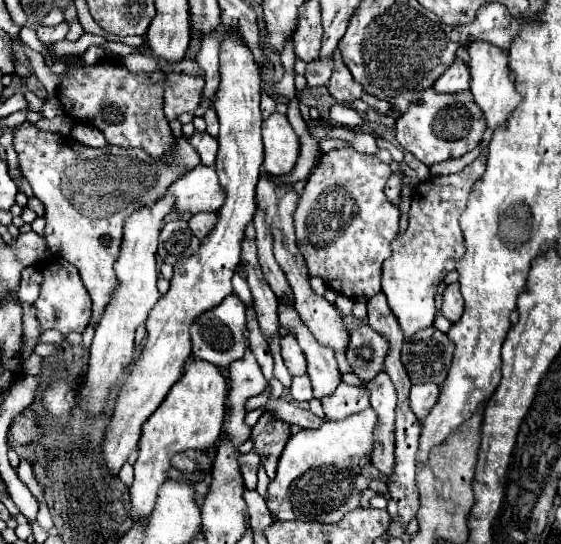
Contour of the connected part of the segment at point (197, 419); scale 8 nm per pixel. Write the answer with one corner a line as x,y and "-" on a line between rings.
198,359
184,363
184,371
178,383
172,385
162,405
142,425
138,459
134,463
134,483
130,487
132,509
138,513
140,521
144,521
154,509
158,489
170,469
170,457
178,451
204,451
216,445
226,415
226,397
226,377
216,365

